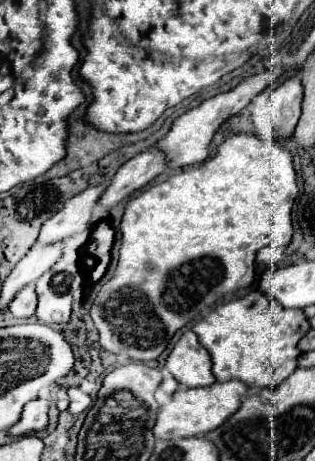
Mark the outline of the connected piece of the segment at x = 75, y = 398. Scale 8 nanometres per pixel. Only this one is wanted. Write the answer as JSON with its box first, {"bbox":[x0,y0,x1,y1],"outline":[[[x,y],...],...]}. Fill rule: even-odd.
{"bbox":[68,387,92,415],"outline":[[[70,387],[68,389],[68,395],[70,399],[68,411],[72,415],[78,415],[92,405],[91,397],[84,394],[78,387]]]}

